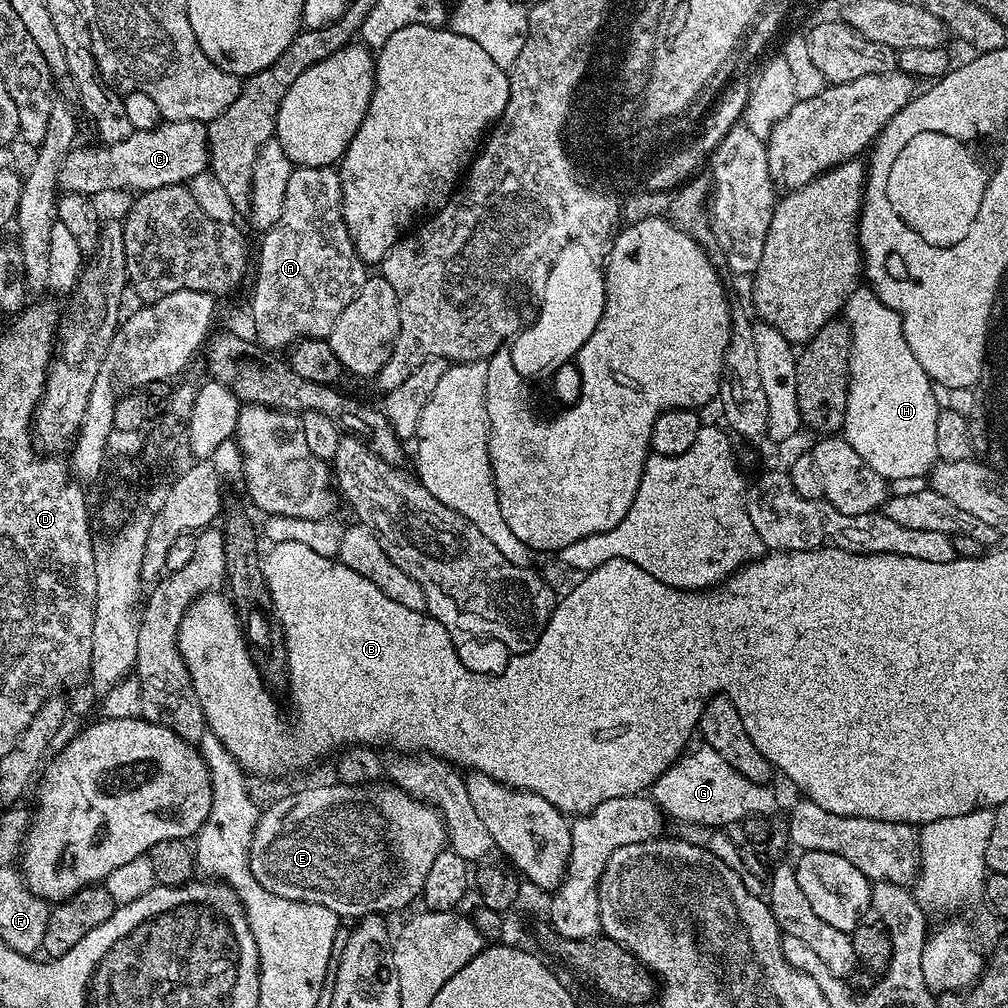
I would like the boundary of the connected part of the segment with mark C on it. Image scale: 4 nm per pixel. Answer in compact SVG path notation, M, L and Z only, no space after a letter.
M164 120L152 129L131 132L125 140L105 143L104 148L73 146L59 165L56 183L64 192L99 197L99 192L129 188L132 194L149 192L167 184L188 184L209 167L208 134L198 120Z

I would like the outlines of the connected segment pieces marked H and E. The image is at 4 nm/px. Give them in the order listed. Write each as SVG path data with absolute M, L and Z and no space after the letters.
M858 286L844 303L842 316L848 321L852 335L843 438L858 452L863 462L887 482L919 475L927 477L938 460L938 416L942 404L936 401L937 389L926 370L918 366L918 358L914 358L914 350L910 350L906 342L899 314L886 306L874 289Z
M336 783L304 788L261 811L248 851L251 873L270 893L287 900L325 906L341 918L381 915L406 907L423 893L431 863L445 851L444 820L431 804L413 799L395 785Z

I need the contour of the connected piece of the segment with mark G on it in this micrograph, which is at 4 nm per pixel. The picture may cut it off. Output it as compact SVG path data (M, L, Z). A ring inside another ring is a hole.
M707 746L699 747L696 749L693 747L691 750L685 751L684 755L679 756L656 779L655 784L650 789L651 799L655 800L665 817L672 819L673 816L676 820L696 824L692 826L703 826L708 830L720 830L728 826L724 824L739 825L748 816L771 817L773 815L772 811L776 808L776 792L772 786L750 782L750 778L742 778L742 774L738 774L738 770L734 770L734 766L730 766L726 762L726 758L722 758L722 754L718 754L718 750Z

